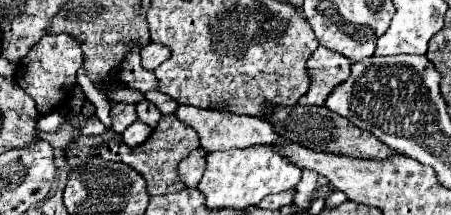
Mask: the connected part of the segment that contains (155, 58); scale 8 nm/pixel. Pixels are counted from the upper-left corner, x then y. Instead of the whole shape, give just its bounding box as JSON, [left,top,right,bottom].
[140,42,170,70]

